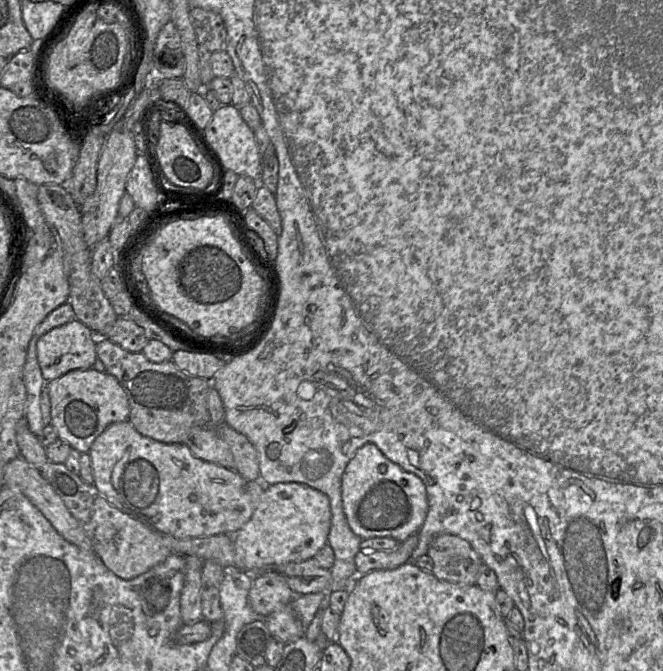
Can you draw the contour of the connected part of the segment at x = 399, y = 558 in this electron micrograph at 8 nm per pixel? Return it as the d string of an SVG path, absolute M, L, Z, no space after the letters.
M417 533L399 542L393 550L359 550L355 557L357 573L363 575L374 570L392 570L409 562L418 542Z

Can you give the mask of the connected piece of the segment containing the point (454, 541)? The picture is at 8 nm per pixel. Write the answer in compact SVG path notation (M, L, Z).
M439 534L430 543L427 555L433 560L432 574L456 585L476 585L482 560L465 539Z

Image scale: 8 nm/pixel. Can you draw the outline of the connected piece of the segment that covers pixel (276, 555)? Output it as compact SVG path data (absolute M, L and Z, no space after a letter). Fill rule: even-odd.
M296 482L265 486L250 520L232 535L235 567L249 574L260 574L286 563L312 559L328 544L330 527L330 501L323 492Z

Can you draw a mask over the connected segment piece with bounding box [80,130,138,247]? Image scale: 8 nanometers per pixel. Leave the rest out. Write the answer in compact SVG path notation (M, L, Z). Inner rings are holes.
M111 130L107 135L97 163L95 191L80 205L84 240L89 247L94 247L108 237L117 219L119 202L126 192L126 181L137 154L134 137L130 130Z

